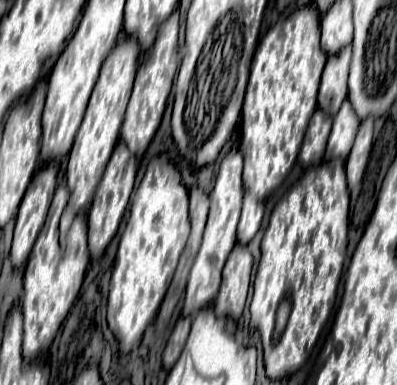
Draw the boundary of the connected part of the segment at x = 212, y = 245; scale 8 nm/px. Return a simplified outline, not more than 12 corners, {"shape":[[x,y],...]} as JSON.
{"shape":[[231,149],[211,191],[183,313],[209,305],[233,249],[243,157]]}

